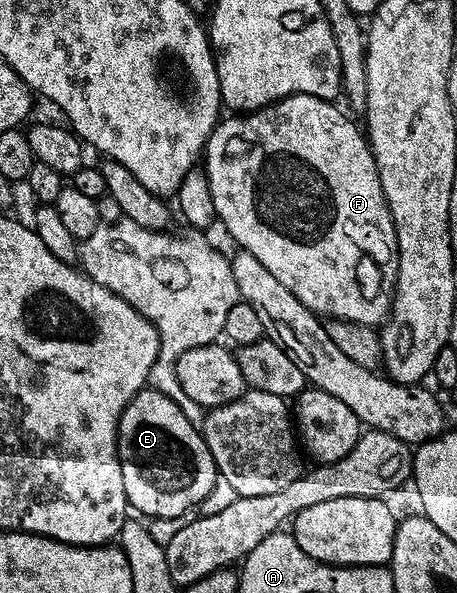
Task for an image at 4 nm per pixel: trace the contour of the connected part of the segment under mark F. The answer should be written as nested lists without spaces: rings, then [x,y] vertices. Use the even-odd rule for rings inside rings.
[[[295,94],[284,96],[278,103],[272,103],[270,106],[264,107],[256,112],[235,115],[231,117],[233,119],[224,118],[212,128],[212,131],[207,138],[205,154],[203,157],[203,168],[207,174],[207,180],[209,181],[210,193],[213,196],[216,218],[220,224],[223,223],[228,233],[239,243],[237,245],[242,250],[253,253],[253,257],[256,257],[257,261],[260,261],[261,265],[269,270],[269,273],[271,273],[281,285],[285,285],[285,287],[289,289],[303,305],[315,314],[328,318],[343,319],[351,323],[360,323],[363,326],[375,327],[386,320],[387,316],[390,314],[391,303],[394,299],[396,277],[399,275],[399,247],[396,245],[396,229],[393,225],[392,215],[389,213],[387,198],[384,197],[383,182],[380,180],[380,174],[377,173],[376,161],[372,155],[370,142],[366,139],[360,126],[358,129],[358,127],[337,106],[339,105],[335,104],[332,100],[313,97],[312,94]]]

